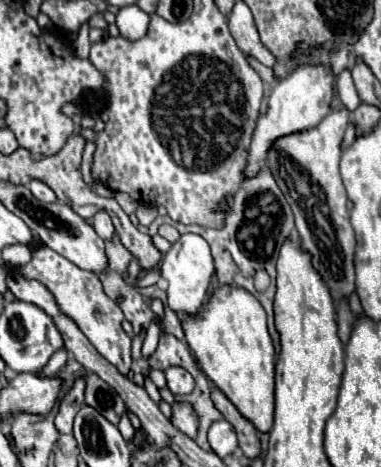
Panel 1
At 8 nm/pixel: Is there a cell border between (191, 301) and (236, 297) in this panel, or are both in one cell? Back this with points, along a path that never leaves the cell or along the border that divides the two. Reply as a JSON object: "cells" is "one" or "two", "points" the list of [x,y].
{"cells":"two","points":[[179,314],[195,315],[206,302],[208,293]]}

